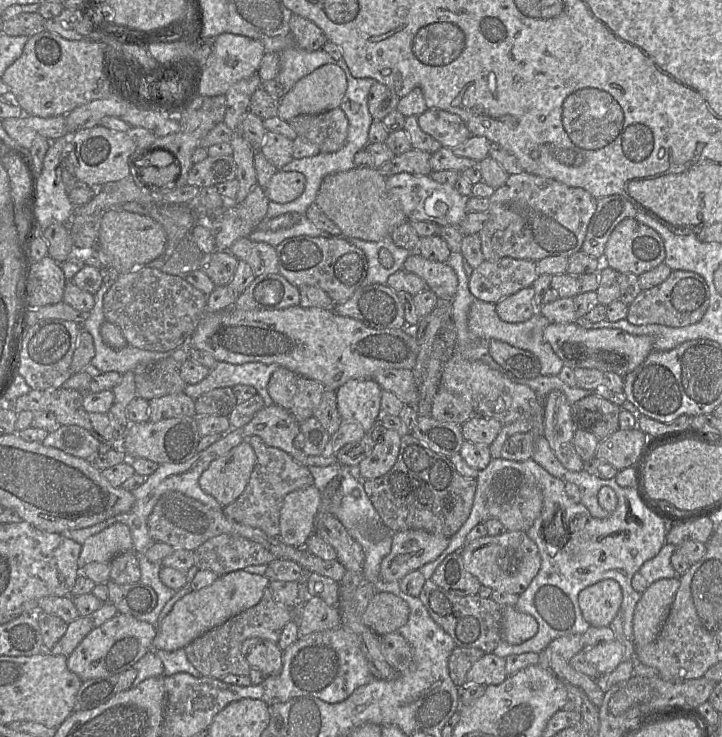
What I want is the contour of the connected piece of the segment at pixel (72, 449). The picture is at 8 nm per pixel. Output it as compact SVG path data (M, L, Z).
M61 425L56 431L49 432L47 437L42 441L42 444L47 447L60 449L67 454L83 459L95 456L102 445L90 432L76 425Z

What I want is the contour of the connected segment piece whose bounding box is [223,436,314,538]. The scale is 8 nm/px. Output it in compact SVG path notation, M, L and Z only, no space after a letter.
M245 437L244 441L253 447L256 463L245 490L234 502L223 507L223 512L230 520L258 528L271 538L278 538L280 512L285 496L295 490L313 486L314 478L307 466L298 463L283 450L268 446L260 437Z

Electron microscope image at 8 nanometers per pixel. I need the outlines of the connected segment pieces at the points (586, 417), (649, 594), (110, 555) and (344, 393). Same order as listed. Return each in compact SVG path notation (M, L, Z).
M586 396L572 407L577 427L593 433L599 440L605 439L620 428L621 407L601 396Z
M679 577L660 579L648 585L641 594L633 619L633 643L636 647L643 647L657 638L679 585Z
M114 522L89 537L81 546L79 567L91 562L109 563L115 556L133 550L133 541L129 528L123 523Z
M353 379L335 392L342 420L357 422L369 432L381 414L380 385L373 379Z

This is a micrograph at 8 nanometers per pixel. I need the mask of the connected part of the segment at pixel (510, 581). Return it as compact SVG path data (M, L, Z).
M507 531L501 535L479 538L465 544L460 554L466 570L483 586L517 595L528 588L541 566L537 545L522 531Z

